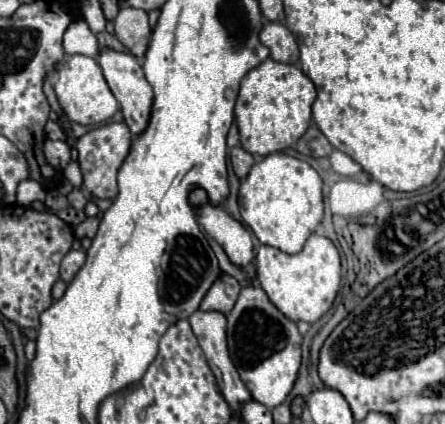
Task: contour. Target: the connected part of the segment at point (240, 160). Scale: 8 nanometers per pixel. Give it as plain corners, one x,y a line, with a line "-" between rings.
233,147
231,149
231,165
233,165
233,171
235,175
243,181
253,165
253,157
251,153
247,153
243,147

